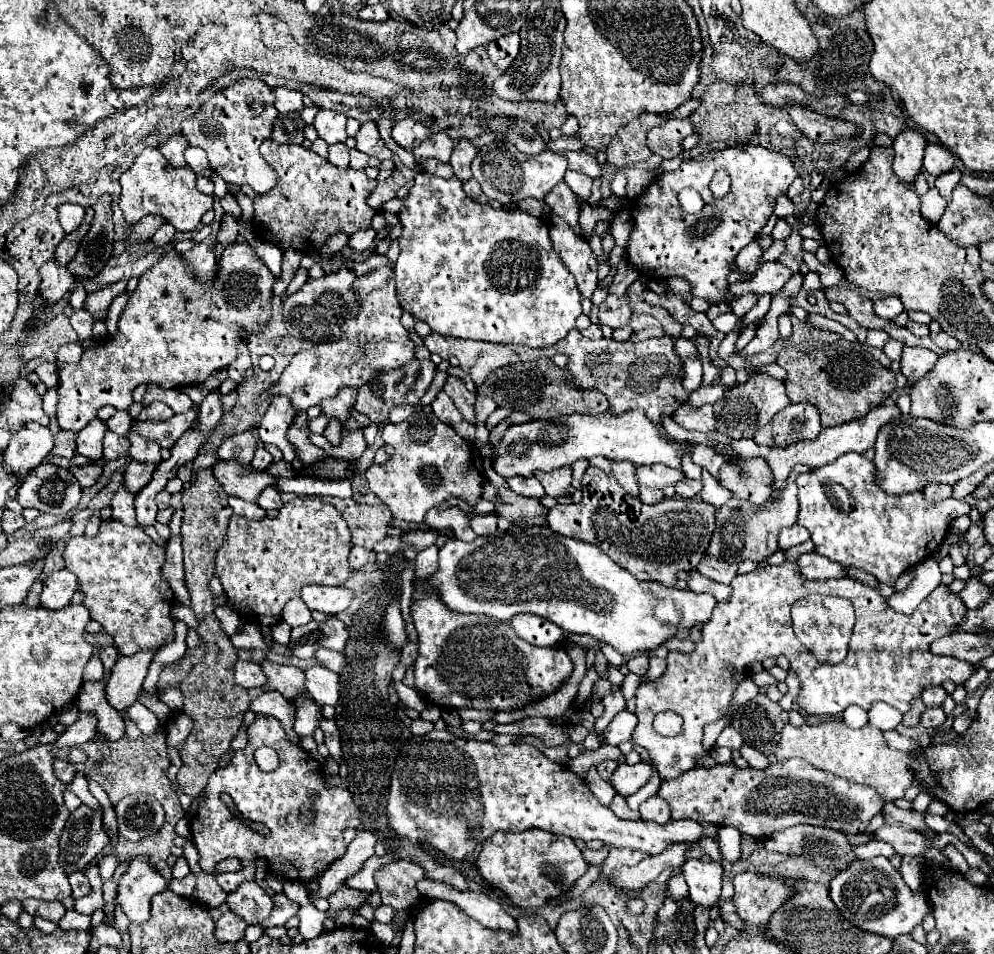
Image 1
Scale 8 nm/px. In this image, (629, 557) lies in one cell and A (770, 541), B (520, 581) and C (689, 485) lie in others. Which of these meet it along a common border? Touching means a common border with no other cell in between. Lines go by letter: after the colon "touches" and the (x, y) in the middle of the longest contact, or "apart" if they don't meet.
A: touches (713, 533)
B: touches (609, 558)
C: touches (686, 498)

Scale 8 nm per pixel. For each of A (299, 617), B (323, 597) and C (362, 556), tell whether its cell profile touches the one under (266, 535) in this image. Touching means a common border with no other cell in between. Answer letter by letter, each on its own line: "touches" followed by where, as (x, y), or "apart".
A: touches (286, 604)
B: touches (318, 584)
C: touches (347, 559)

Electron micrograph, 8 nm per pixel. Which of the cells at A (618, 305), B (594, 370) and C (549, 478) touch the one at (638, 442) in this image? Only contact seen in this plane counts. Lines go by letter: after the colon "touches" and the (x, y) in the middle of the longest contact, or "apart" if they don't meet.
A: apart
B: touches (645, 416)
C: touches (551, 470)

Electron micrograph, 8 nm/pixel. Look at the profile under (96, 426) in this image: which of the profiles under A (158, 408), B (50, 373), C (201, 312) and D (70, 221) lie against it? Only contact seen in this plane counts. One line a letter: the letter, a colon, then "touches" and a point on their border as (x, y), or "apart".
A: apart
B: apart
C: touches (86, 424)
D: apart

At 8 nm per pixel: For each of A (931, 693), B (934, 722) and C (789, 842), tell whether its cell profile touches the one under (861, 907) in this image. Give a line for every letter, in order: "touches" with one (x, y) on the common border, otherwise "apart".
A: apart
B: apart
C: touches (847, 867)

